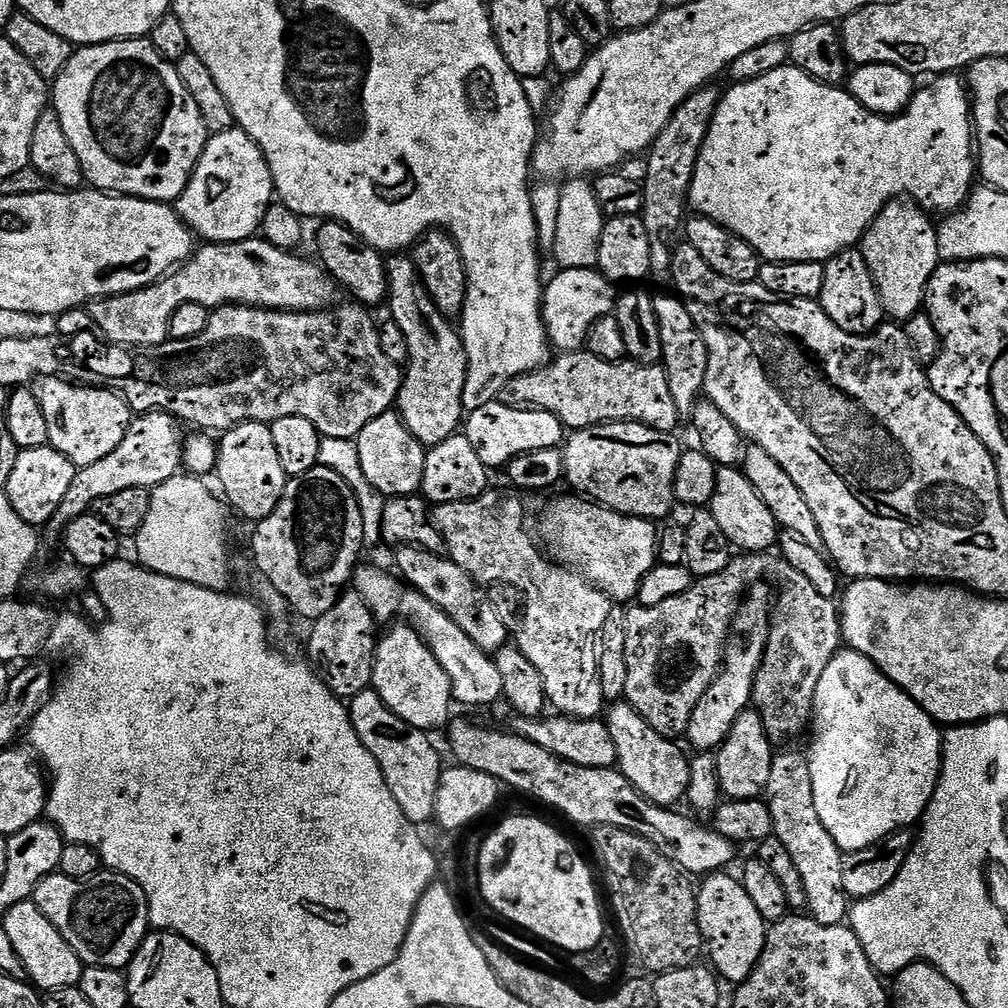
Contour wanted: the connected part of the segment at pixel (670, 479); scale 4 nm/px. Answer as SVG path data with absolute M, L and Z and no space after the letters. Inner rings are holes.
M626 420L610 424L592 424L589 428L577 428L563 441L564 480L572 483L577 493L613 512L624 516L636 516L640 520L660 522L674 508L674 474L678 470L682 445L671 432L659 432Z

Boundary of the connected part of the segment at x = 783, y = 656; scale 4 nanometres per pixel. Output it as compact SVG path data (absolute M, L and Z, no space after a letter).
M736 554L733 555L731 562L726 566L726 570L718 570L718 574L710 574L709 576L702 576L696 579L693 579L692 585L686 589L682 594L674 594L674 598L666 598L666 602L658 602L658 606L646 606L645 608L641 608L639 606L632 606L627 609L625 618L624 618L624 629L628 632L628 645L626 646L626 666L628 667L628 673L626 674L626 690L623 694L623 699L632 707L634 710L638 710L638 714L642 714L642 718L646 718L646 722L650 722L650 726L654 726L654 730L658 730L658 734L662 734L663 736L669 738L680 738L685 735L688 731L688 723L690 722L690 714L694 710L694 706L698 706L698 702L702 698L702 694L706 694L706 690L716 681L717 675L720 671L720 665L724 662L724 643L728 641L728 632L732 629L732 619L736 616L736 611L740 608L740 601L744 599L749 588L754 584L759 584L761 581L765 579L764 575L767 574L768 571L773 568L776 571L776 576L780 579L780 594L778 590L778 595L775 597L772 610L770 613L770 623L768 626L768 642L764 646L764 663L760 665L760 669L758 670L758 674L756 675L756 681L754 682L754 686L752 687L752 702L751 707L755 709L755 711L759 712L760 717L762 718L762 722L766 726L766 734L772 739L773 745L776 746L784 746L787 740L792 740L795 736L800 736L809 731L810 725L812 723L812 707L814 706L814 690L818 690L818 681L822 678L822 673L826 671L826 666L830 666L830 662L834 657L836 657L837 652L841 651L842 648L842 633L840 631L840 613L838 611L838 604L835 599L831 596L823 596L822 594L818 594L818 590L812 585L810 581L807 580L802 574L798 574L798 570L794 570L793 568L788 567L787 564L784 563L783 559L776 558L776 561L773 562L771 560L771 555L768 554Z

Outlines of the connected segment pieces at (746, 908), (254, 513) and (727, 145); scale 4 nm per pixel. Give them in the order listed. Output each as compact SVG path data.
M727 871L713 872L703 877L696 893L696 909L698 910L698 922L700 923L700 932L704 936L704 946L706 956L709 956L711 967L718 973L721 981L729 980L732 986L739 986L754 970L758 958L764 949L764 940L768 936L769 925L764 923L762 914L758 914L758 909L754 902L746 895L746 890L740 884L735 875L728 876Z
M243 420L241 424L227 429L221 436L224 437L219 437L218 440L214 476L220 479L219 491L227 507L231 511L233 508L238 515L245 516L251 522L266 519L274 506L278 506L290 479L282 470L282 461L278 459L278 449L274 446L271 427L259 424L256 420Z
M785 66L778 70L770 70L766 74L762 74L762 78L754 78L750 82L742 82L741 84L733 83L732 89L729 92L725 91L720 98L720 105L716 107L716 113L712 119L712 125L710 130L706 134L704 139L704 145L700 151L700 157L698 158L698 166L694 170L694 178L692 179L692 185L688 191L688 203L695 209L697 213L706 218L710 218L714 222L718 222L722 226L726 226L726 230L730 230L734 234L738 234L738 238L742 238L746 242L750 242L750 246L754 246L754 250L758 250L761 261L767 262L773 260L774 262L827 262L833 260L840 252L847 252L855 249L863 240L864 235L868 227L874 222L874 218L878 218L878 214L882 211L891 200L897 198L911 198L915 203L919 204L925 212L929 214L951 214L957 212L959 208L963 208L968 202L969 196L974 191L974 183L972 179L977 179L978 176L978 160L974 155L974 125L972 123L972 101L970 99L970 93L966 87L965 81L960 80L956 76L940 76L933 82L929 88L921 87L913 96L911 104L900 113L899 116L879 116L874 114L870 110L866 110L866 106L862 106L857 100L854 99L852 93L845 90L843 87L834 84L824 84L820 80L816 80L810 74L806 74L801 68L795 66Z

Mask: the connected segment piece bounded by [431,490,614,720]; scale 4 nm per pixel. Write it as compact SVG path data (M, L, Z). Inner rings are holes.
M489 490L473 500L437 504L431 509L432 520L442 534L447 555L462 566L466 574L485 586L509 584L524 599L524 617L520 620L520 633L517 636L515 633L514 640L522 654L526 654L538 669L538 674L542 674L545 701L565 716L574 716L577 720L597 719L605 711L606 701L596 677L596 638L610 615L613 601L577 569L560 562L551 564L544 557L543 550L536 545L528 529L528 512L519 500L521 497L508 492Z

